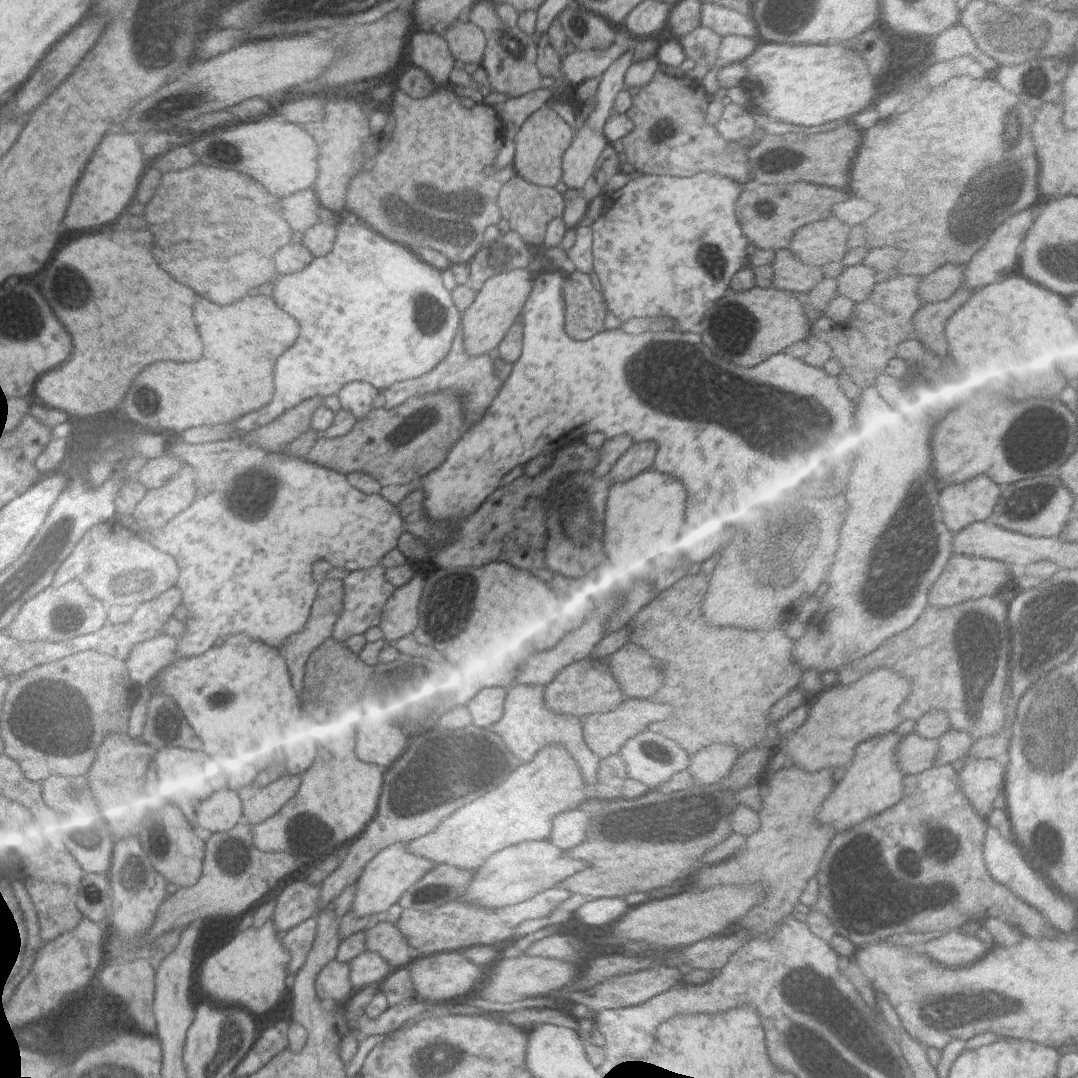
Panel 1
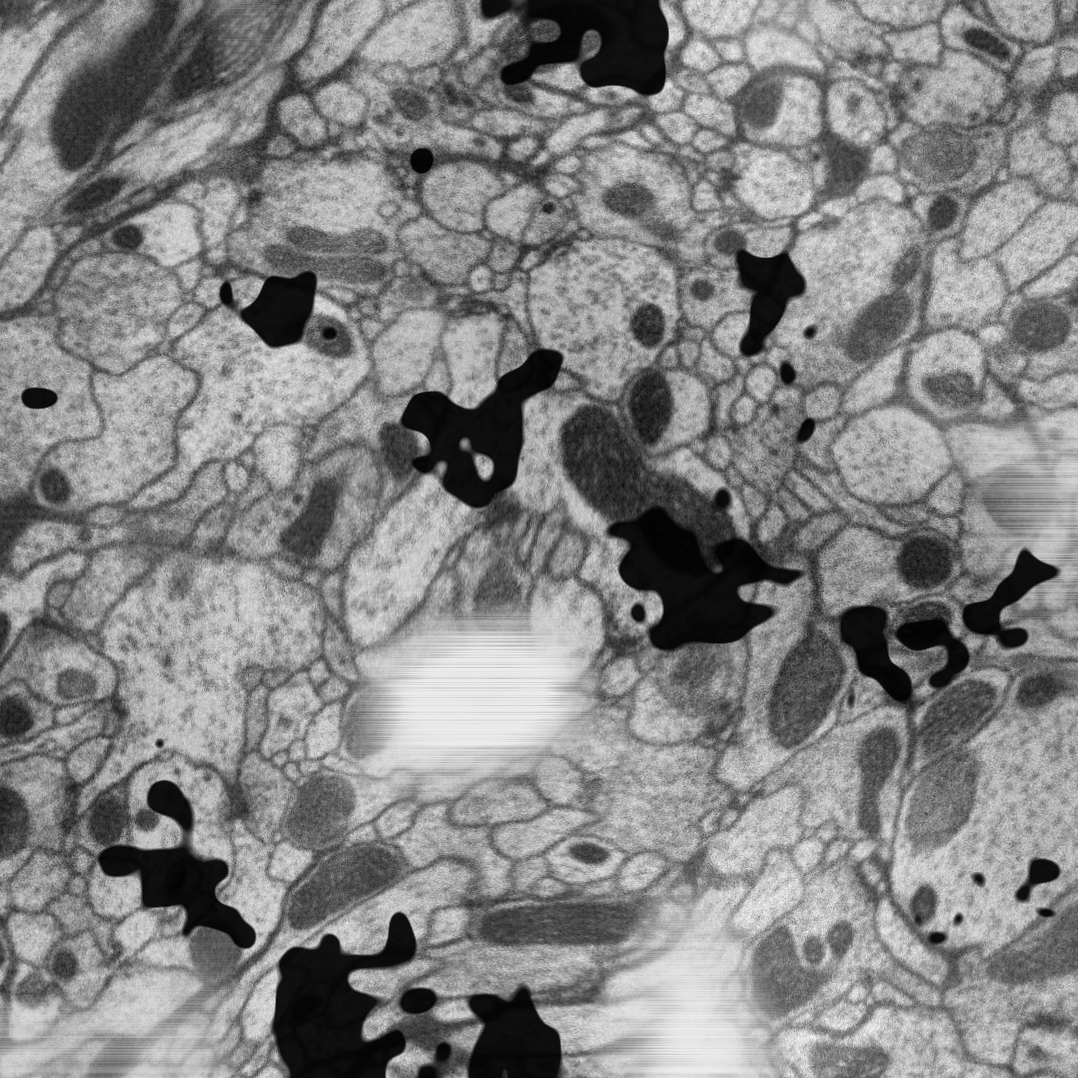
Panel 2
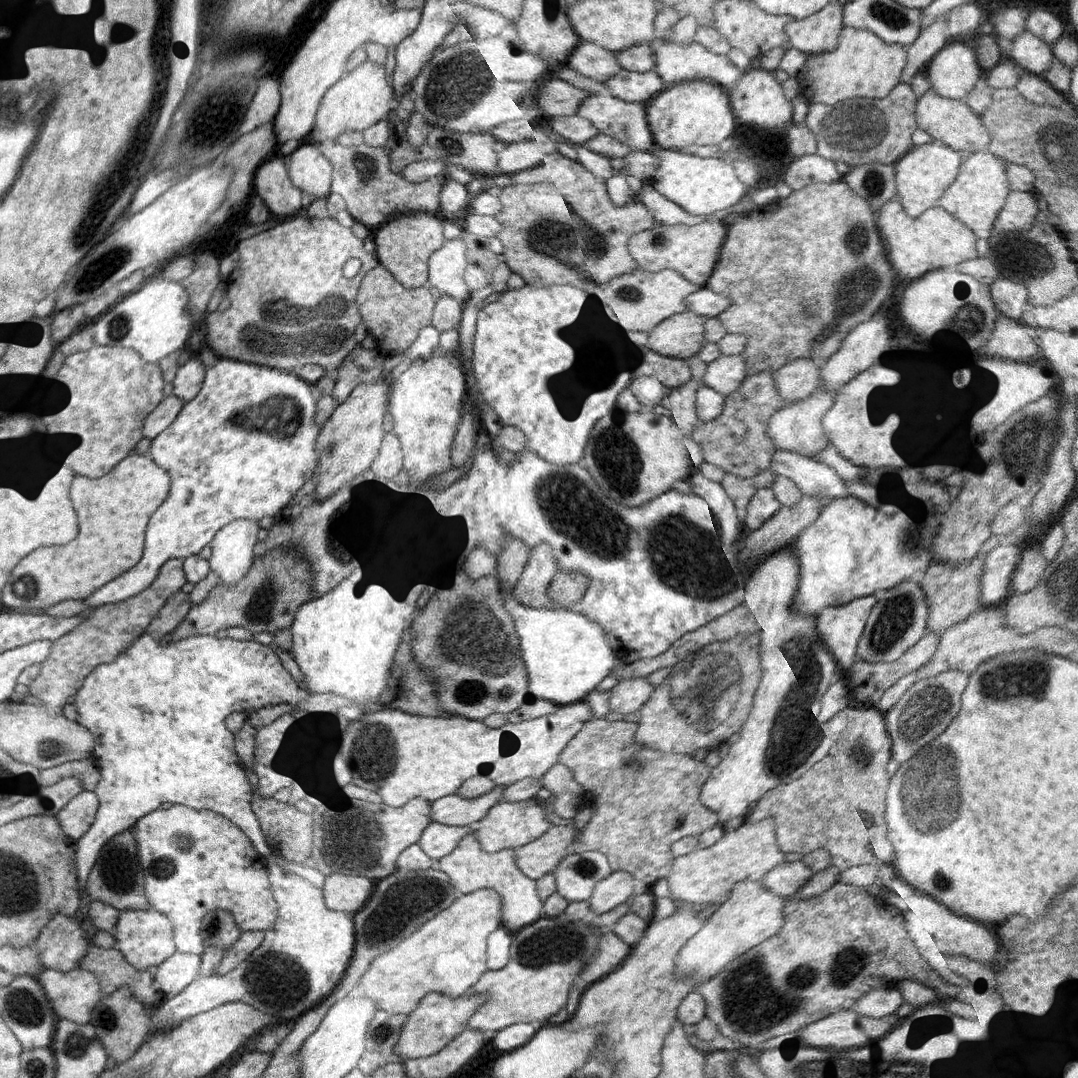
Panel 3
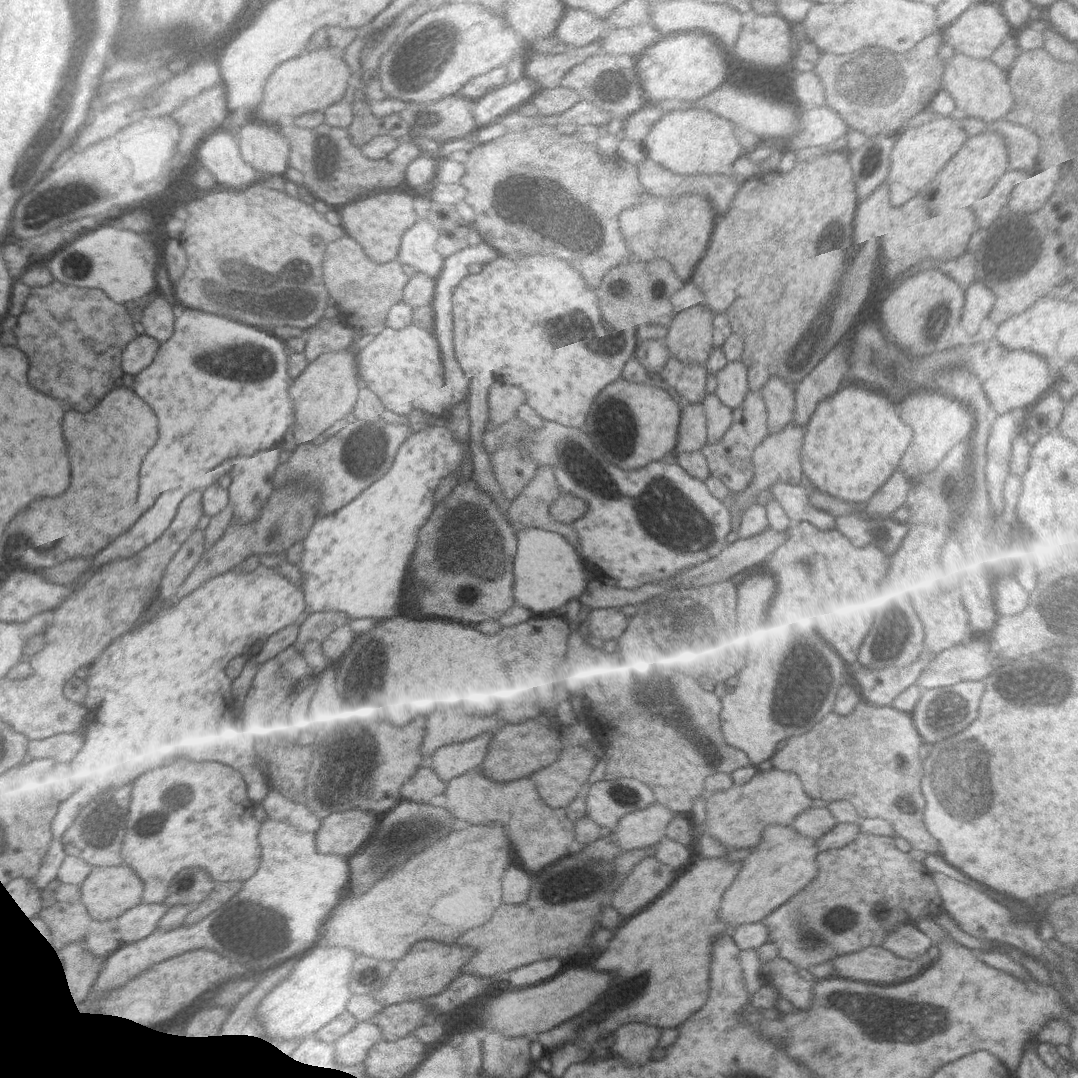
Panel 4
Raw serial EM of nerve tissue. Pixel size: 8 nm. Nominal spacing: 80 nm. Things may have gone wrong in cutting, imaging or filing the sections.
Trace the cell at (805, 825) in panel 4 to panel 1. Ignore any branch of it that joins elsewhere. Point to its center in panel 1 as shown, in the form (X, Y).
(916, 756)

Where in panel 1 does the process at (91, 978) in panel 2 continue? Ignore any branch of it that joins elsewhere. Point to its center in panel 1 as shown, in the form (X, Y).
(175, 849)

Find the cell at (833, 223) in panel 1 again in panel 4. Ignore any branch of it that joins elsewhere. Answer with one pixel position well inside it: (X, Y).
(692, 337)

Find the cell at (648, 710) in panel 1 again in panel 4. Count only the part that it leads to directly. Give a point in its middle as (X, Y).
(559, 783)

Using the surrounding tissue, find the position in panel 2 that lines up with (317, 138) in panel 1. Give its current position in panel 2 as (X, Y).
(199, 210)

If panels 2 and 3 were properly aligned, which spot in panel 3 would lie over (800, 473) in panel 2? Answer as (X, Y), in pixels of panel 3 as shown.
(790, 448)

